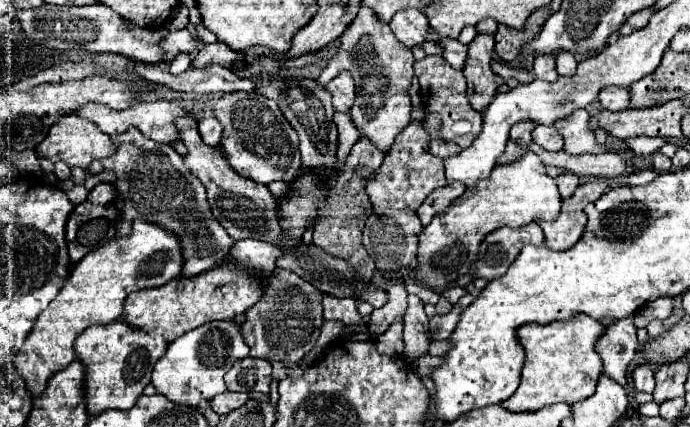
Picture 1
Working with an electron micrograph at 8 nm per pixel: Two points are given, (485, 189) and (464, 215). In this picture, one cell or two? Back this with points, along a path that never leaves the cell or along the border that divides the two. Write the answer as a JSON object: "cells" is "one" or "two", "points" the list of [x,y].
{"cells":"one","points":[[472,201]]}

